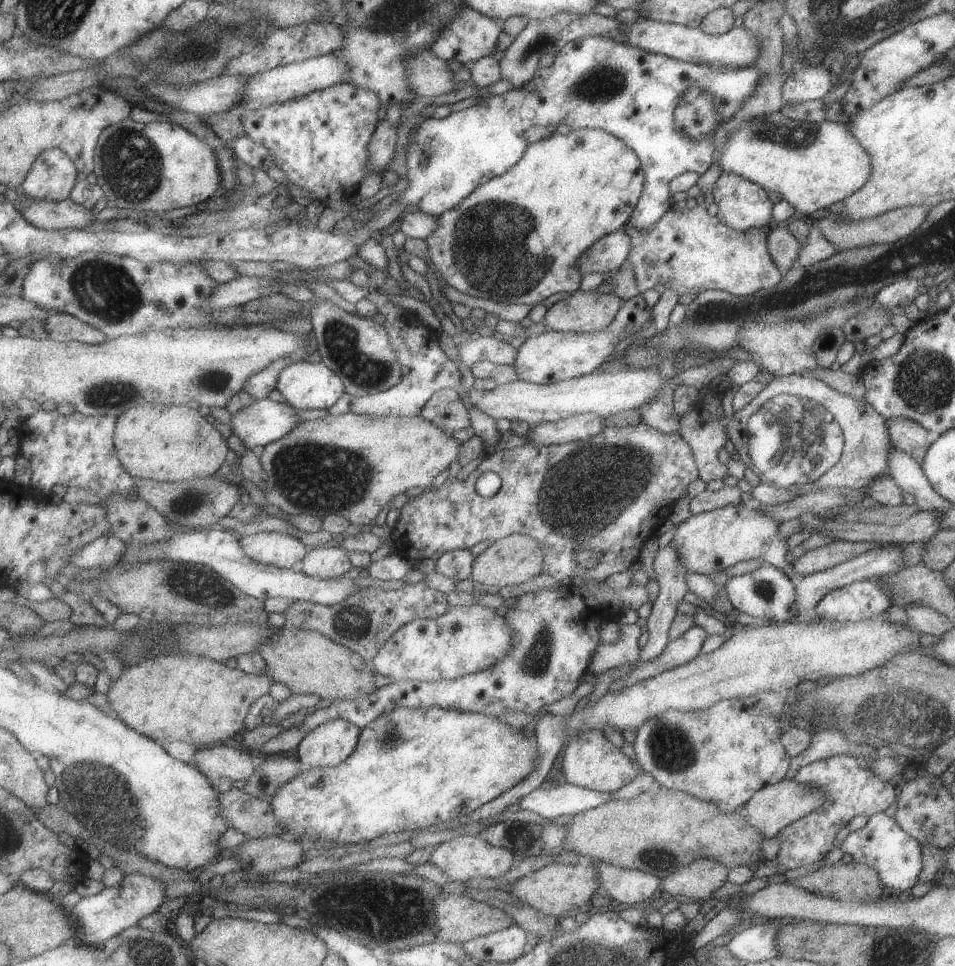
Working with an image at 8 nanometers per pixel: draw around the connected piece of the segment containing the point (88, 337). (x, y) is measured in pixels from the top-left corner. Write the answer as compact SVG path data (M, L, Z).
M53 313L45 324L50 339L58 342L80 341L89 345L99 345L109 339L101 330L66 313Z

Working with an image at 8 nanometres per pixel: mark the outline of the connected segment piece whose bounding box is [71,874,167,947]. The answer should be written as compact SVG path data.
M150 875L123 877L116 888L105 887L95 896L82 898L71 910L76 924L80 928L79 941L89 947L106 945L106 941L123 933L127 928L135 927L141 918L158 912L159 906L167 900L164 885Z

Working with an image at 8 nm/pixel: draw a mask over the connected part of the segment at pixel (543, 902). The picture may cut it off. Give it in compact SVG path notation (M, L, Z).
M585 861L571 866L571 864L561 864L553 862L535 872L526 874L521 879L510 884L508 889L522 902L537 908L540 912L562 919L576 914L576 910L587 904L595 888L599 886L599 880L593 872L593 867Z

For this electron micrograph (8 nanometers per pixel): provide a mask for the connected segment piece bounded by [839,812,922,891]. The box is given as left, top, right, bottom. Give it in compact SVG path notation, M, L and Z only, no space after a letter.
M884 812L872 815L862 828L849 833L839 849L841 853L849 854L853 862L875 870L885 887L903 891L911 889L918 881L922 868L920 845L901 830L893 817L886 816Z

